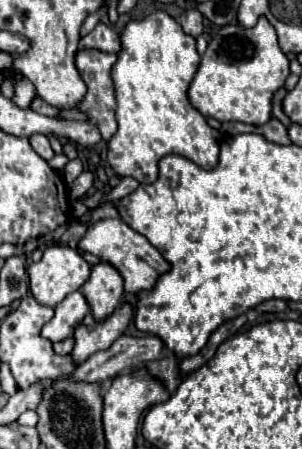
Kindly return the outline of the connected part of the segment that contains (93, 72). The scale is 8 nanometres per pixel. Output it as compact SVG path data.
M101 50L77 52L77 70L87 84L87 96L77 106L89 114L89 122L97 124L103 140L109 140L115 130L115 88L111 80L111 68L117 62L117 54L107 54Z

